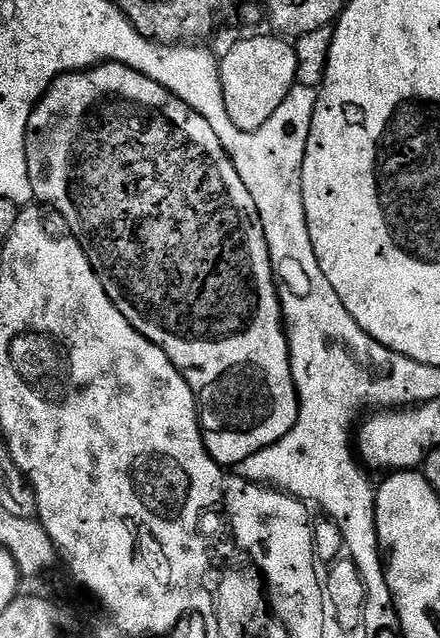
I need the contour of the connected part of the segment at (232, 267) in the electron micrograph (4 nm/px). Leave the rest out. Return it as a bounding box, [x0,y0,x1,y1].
[26,61,299,467]

